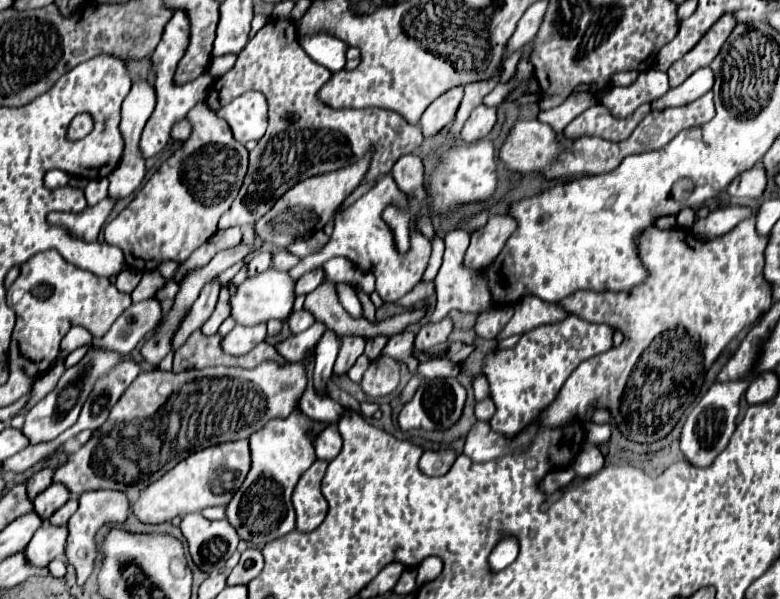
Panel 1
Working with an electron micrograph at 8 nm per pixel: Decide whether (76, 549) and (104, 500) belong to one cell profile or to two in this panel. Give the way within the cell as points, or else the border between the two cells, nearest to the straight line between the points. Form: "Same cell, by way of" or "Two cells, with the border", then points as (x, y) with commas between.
Same cell, by way of (75, 535)

